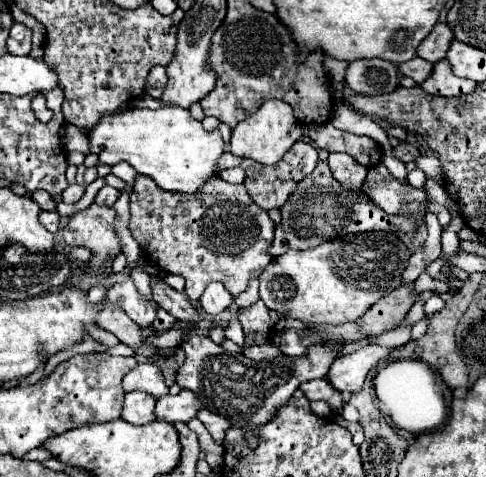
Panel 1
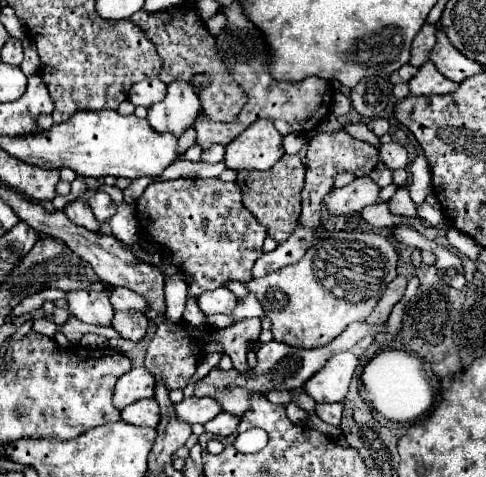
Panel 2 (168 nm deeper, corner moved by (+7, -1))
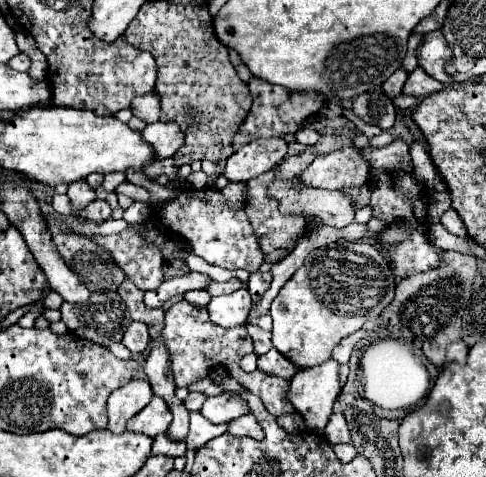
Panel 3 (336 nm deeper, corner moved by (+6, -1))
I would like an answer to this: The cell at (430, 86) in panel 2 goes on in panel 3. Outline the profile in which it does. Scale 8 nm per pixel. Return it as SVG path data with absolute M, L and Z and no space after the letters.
M416 67L416 69L410 73L410 77L408 77L406 85L404 85L404 93L416 95L416 97L426 97L426 95L430 95L430 93L440 91L442 87L444 87L444 85L442 85L440 81L432 79L422 67Z

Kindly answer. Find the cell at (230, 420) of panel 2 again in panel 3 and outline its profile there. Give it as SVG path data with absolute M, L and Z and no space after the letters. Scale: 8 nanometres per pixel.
M242 415L242 417L234 419L234 421L230 421L228 423L228 433L230 435L238 435L238 437L248 435L248 437L254 437L258 441L264 439L264 433L258 427L258 421L254 419L254 415Z

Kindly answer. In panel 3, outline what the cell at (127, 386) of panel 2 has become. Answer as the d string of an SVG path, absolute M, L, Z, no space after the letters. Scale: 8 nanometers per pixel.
M132 379L124 387L118 387L108 397L108 429L114 433L122 433L126 429L126 421L144 409L154 397L152 387L146 379Z

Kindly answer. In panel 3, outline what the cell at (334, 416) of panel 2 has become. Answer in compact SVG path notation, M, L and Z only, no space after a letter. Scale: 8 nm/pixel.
M332 413L328 419L328 425L324 429L326 439L334 445L334 443L350 443L350 431L346 427L346 419L342 413Z

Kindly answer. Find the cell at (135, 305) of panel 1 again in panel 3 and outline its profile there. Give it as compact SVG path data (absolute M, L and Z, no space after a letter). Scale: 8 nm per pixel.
M132 321L132 325L122 333L122 345L128 347L134 355L142 353L148 347L150 335L148 335L148 327L140 321Z

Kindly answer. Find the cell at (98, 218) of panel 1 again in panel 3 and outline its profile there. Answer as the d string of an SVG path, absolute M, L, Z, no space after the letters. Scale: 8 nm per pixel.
M74 181L70 183L70 189L68 189L68 197L70 197L70 203L74 207L74 211L84 211L84 207L96 199L94 195L94 189L90 189L86 185L86 181Z

